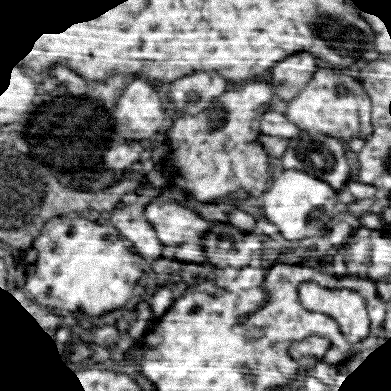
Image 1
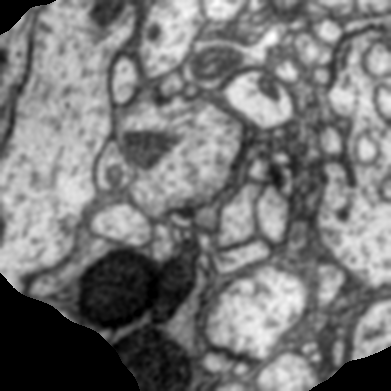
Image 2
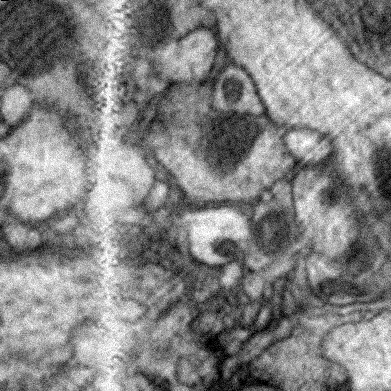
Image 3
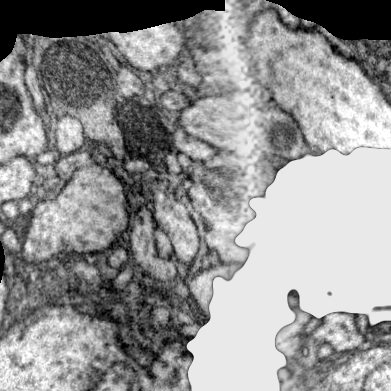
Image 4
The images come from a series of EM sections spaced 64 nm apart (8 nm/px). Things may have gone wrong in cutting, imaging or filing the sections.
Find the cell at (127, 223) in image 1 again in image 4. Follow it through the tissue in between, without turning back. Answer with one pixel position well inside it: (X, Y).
(142, 233)

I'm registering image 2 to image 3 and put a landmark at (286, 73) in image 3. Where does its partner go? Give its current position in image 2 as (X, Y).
(76, 137)

